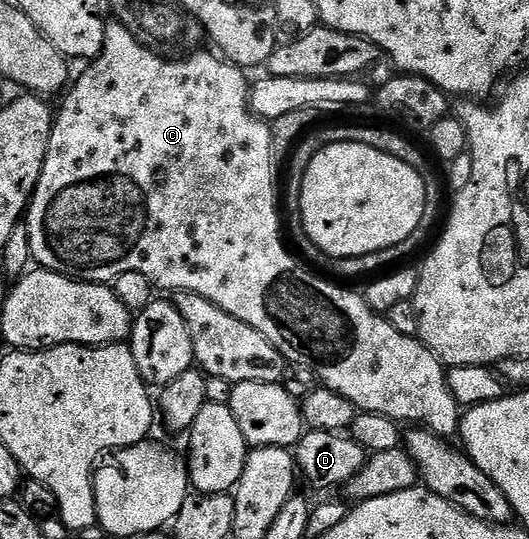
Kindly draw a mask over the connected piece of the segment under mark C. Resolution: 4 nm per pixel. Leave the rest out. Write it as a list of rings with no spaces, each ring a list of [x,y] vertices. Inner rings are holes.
[[[113,20],[106,25],[100,56],[92,59],[86,65],[89,67],[78,78],[76,75],[75,81],[64,95],[65,103],[62,104],[61,110],[59,106],[53,120],[51,140],[47,144],[47,156],[43,160],[43,172],[33,189],[33,197],[29,199],[27,211],[33,262],[38,267],[54,270],[56,274],[76,278],[78,282],[109,284],[113,279],[123,276],[123,272],[143,272],[143,276],[147,276],[147,280],[151,280],[154,287],[161,289],[162,286],[163,289],[169,290],[168,292],[195,292],[203,296],[203,300],[219,304],[223,312],[231,312],[235,320],[251,324],[255,332],[261,333],[285,357],[286,363],[293,365],[294,362],[295,365],[310,370],[321,381],[318,383],[324,389],[339,392],[339,396],[347,396],[347,400],[351,400],[351,404],[357,407],[358,411],[382,414],[393,418],[399,424],[413,422],[409,424],[430,430],[440,438],[452,439],[461,429],[463,410],[458,406],[455,396],[451,396],[446,367],[426,348],[420,337],[412,338],[403,336],[403,332],[395,332],[388,317],[371,309],[360,293],[352,294],[341,287],[344,285],[328,277],[320,278],[319,275],[312,274],[317,273],[312,269],[304,270],[300,266],[302,263],[289,255],[289,250],[281,239],[283,214],[279,209],[279,198],[277,202],[277,182],[273,179],[273,134],[269,131],[272,130],[270,123],[257,117],[249,109],[251,82],[250,79],[245,79],[246,71],[216,53],[201,53],[194,52],[184,58],[163,58],[159,54],[152,54],[146,46],[139,44],[139,40],[135,40],[135,36],[127,32],[122,22]]]

